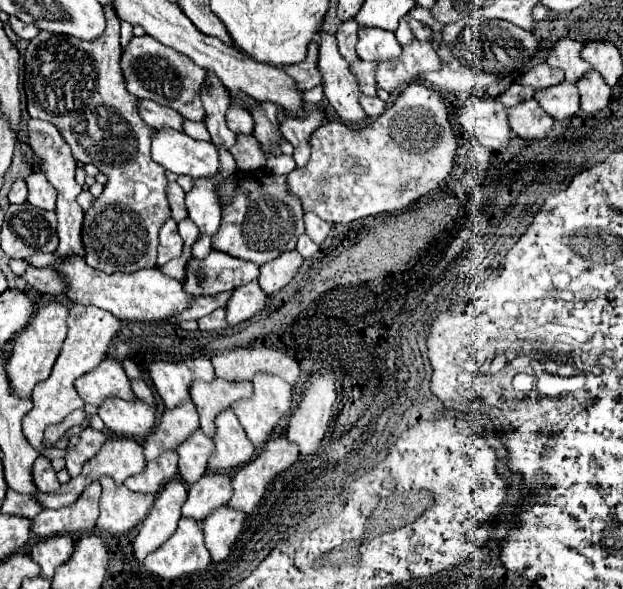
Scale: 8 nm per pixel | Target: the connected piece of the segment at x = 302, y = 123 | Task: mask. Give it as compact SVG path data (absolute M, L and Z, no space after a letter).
M307 112L305 118L297 118L297 116L287 116L281 122L281 132L285 134L285 138L295 146L293 152L293 160L297 164L297 168L303 168L309 160L309 138L311 134L323 124L323 112Z

